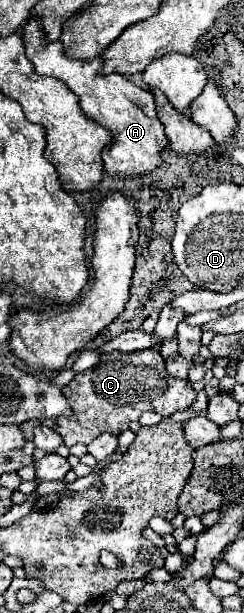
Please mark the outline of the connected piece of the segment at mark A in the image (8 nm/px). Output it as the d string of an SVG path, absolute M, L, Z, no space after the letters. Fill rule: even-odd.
M33 17L23 25L23 39L25 39L25 53L27 59L33 63L37 75L49 75L55 79L61 79L77 97L81 103L83 113L87 113L89 119L97 121L105 129L111 131L111 141L107 149L101 151L105 171L109 175L143 175L151 173L159 163L159 151L167 145L167 137L163 133L163 125L157 119L153 93L137 87L131 83L125 75L101 75L103 59L91 59L91 61L79 61L69 59L63 51L61 41L47 41L47 35L39 23L39 17Z

